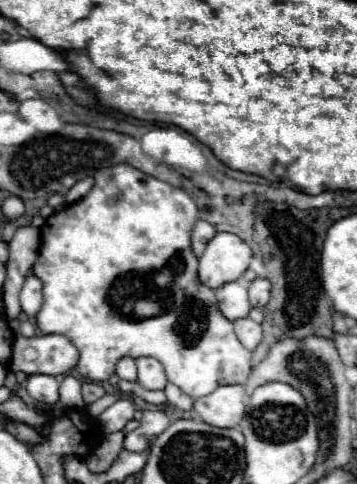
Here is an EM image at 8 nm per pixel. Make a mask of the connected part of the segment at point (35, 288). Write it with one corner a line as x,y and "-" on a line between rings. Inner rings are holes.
28,275
20,291
20,305
26,315
36,315
42,305
42,281
34,275

